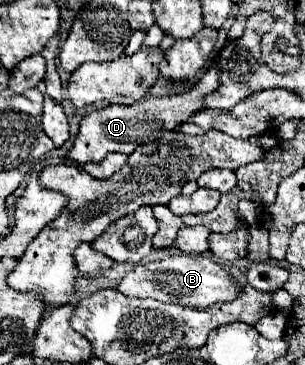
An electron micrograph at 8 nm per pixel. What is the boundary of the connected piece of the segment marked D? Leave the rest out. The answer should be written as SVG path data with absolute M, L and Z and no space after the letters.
M210 67L202 79L188 91L166 95L166 97L144 97L134 105L108 105L104 109L96 109L82 117L78 135L74 139L74 147L68 151L68 159L80 165L90 161L100 161L106 157L108 151L112 153L126 153L130 155L138 145L150 143L158 139L164 131L172 131L178 123L188 121L192 111L202 109L202 97L208 95L218 87L218 67Z

